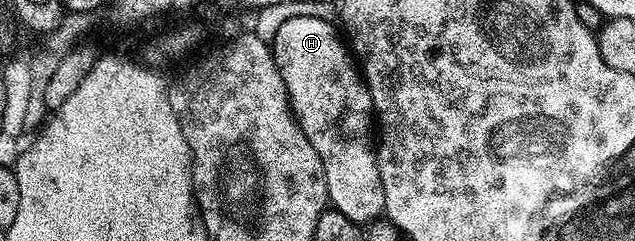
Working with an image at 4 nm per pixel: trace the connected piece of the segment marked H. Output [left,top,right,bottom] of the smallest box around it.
[272,17,386,225]

